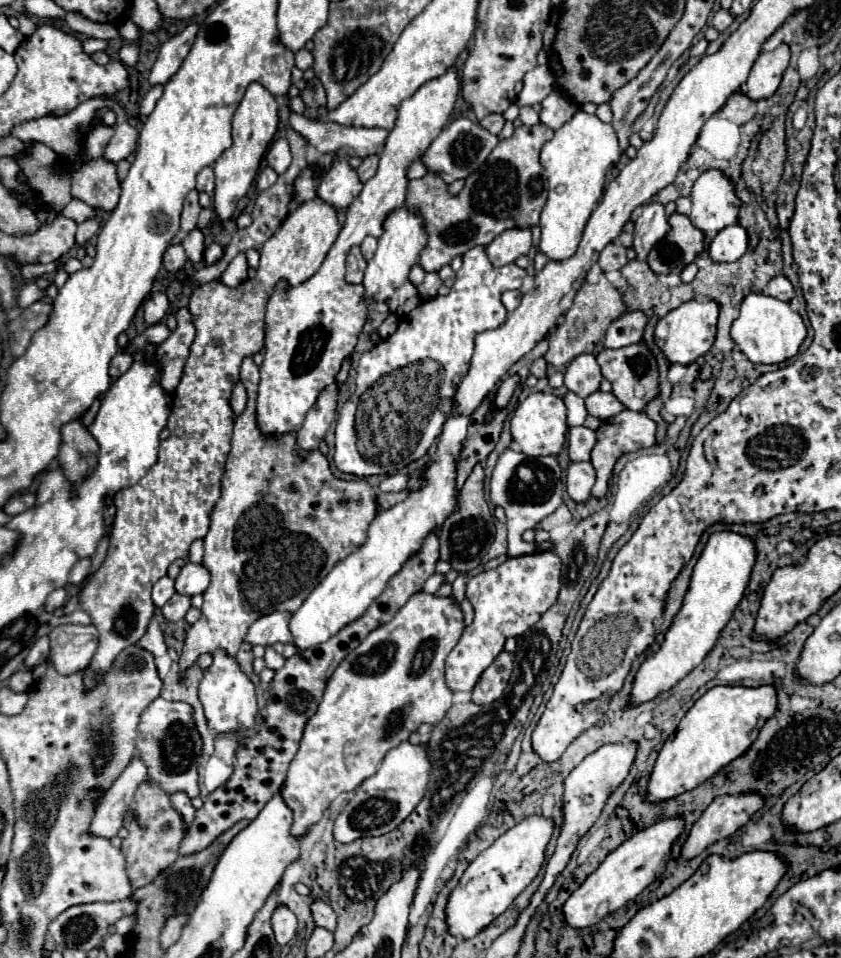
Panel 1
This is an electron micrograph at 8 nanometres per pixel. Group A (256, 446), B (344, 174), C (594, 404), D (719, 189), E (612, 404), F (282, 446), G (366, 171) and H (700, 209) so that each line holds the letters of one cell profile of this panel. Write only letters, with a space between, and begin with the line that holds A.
A F
B
C E
D H
G

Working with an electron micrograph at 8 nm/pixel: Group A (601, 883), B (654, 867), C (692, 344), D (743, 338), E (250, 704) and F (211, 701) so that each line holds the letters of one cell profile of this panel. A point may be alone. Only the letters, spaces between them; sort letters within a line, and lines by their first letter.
A B
C
D
E F

